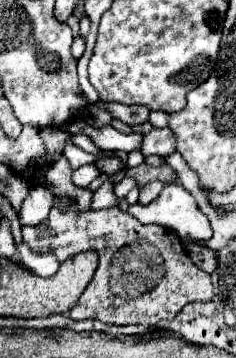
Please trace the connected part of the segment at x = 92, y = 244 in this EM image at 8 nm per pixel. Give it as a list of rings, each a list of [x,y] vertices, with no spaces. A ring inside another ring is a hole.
[[[76,204],[68,212],[52,206],[50,226],[56,228],[56,234],[41,238],[36,227],[22,226],[24,242],[35,252],[54,252],[60,262],[89,250],[98,252],[100,258],[94,280],[88,284],[78,304],[70,310],[72,320],[96,318],[118,326],[154,326],[160,320],[172,320],[186,304],[208,302],[214,296],[210,274],[194,266],[180,238],[172,236],[172,232],[164,226],[144,226],[118,208],[78,214]]]

